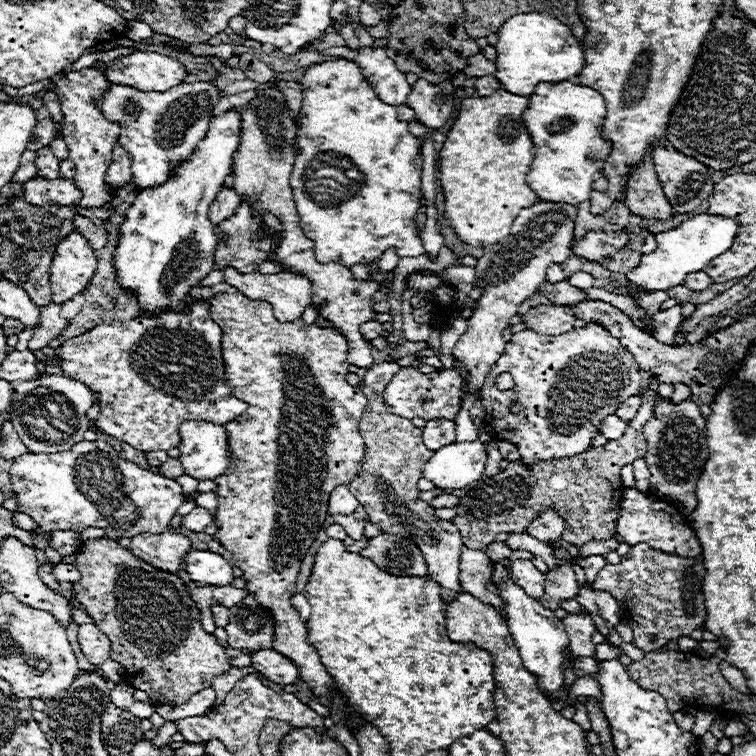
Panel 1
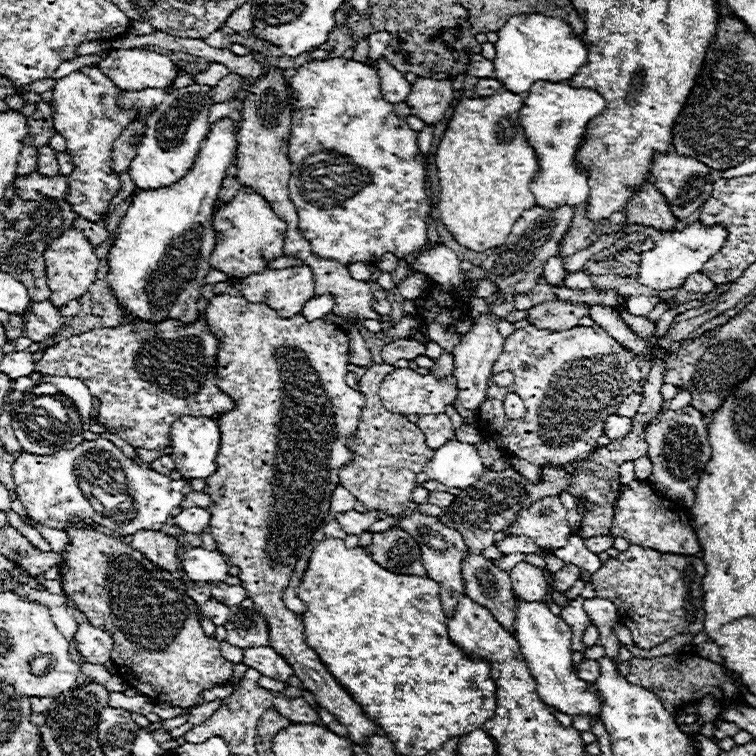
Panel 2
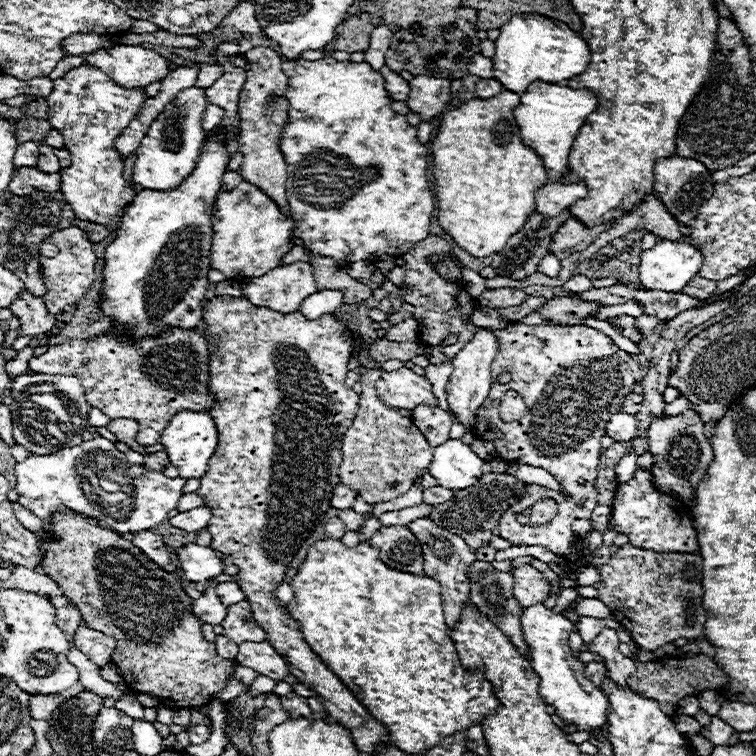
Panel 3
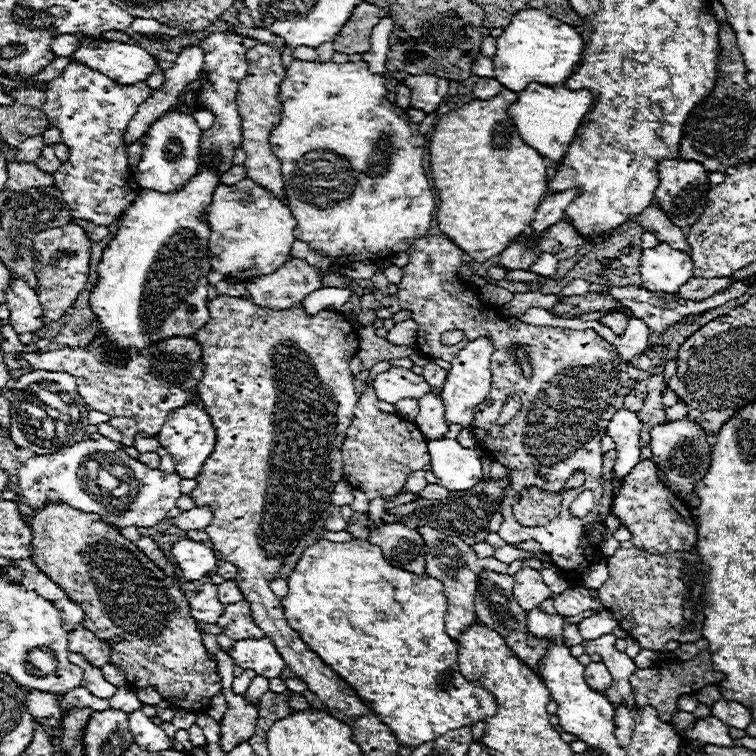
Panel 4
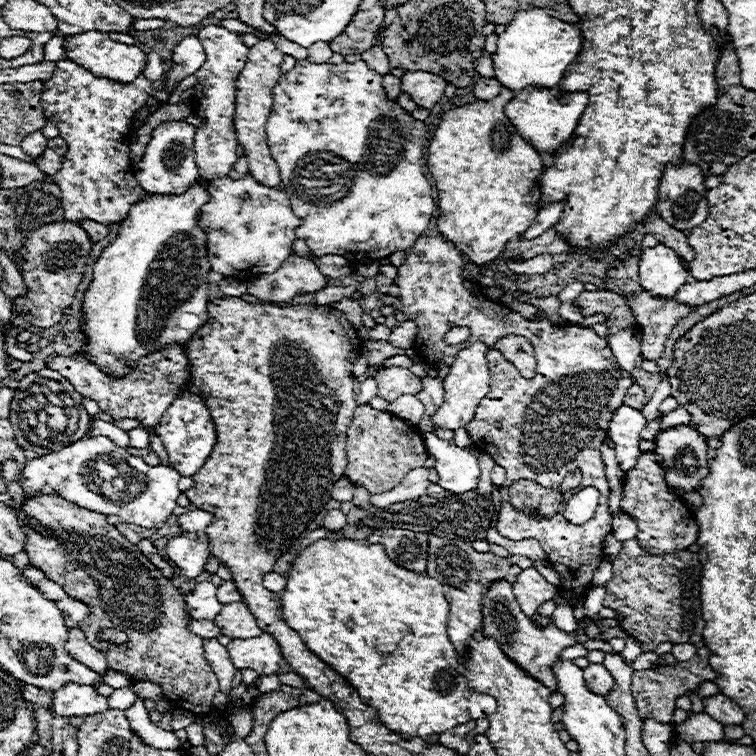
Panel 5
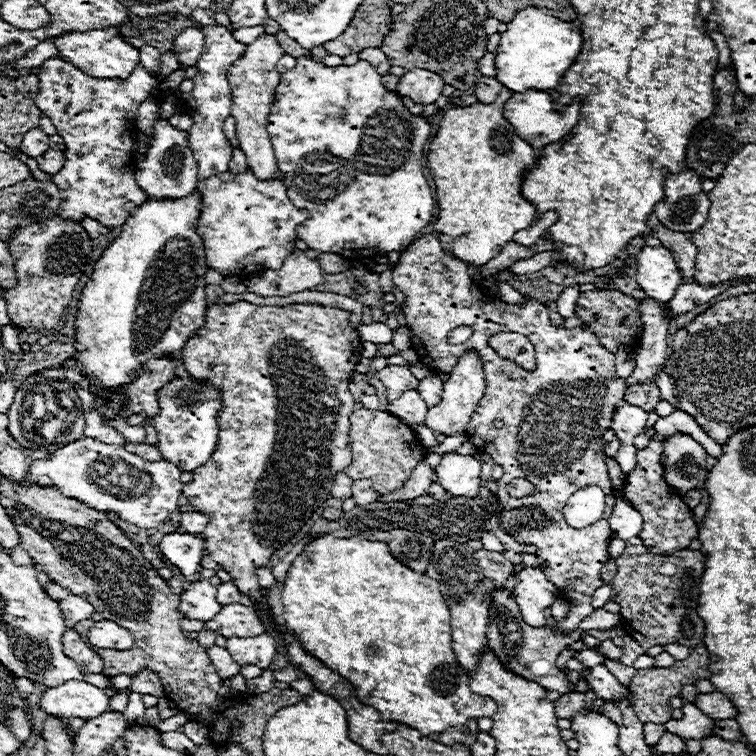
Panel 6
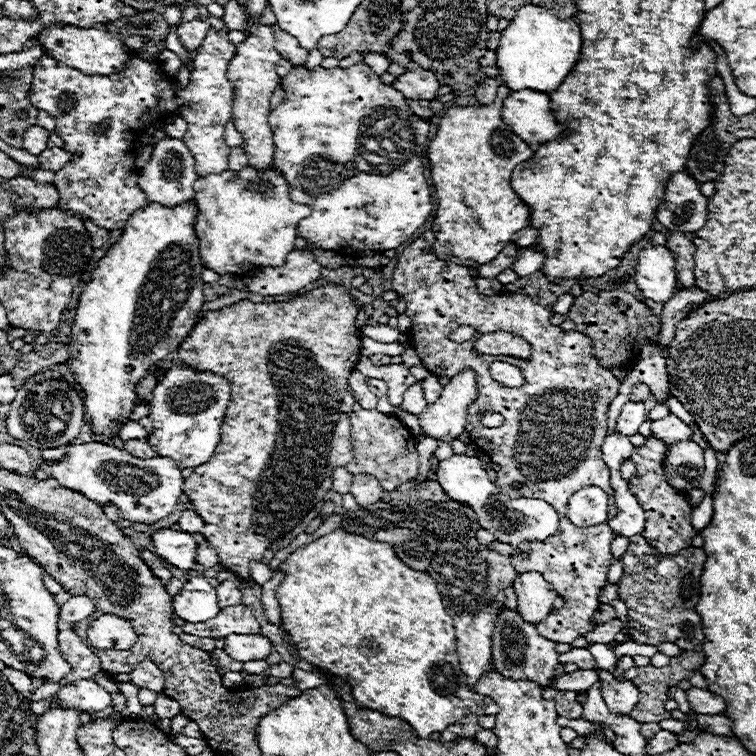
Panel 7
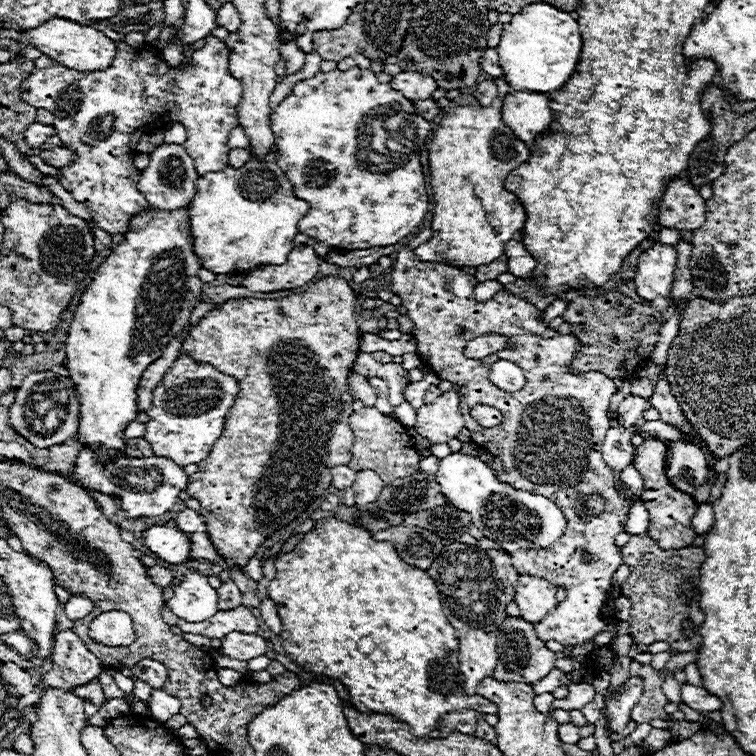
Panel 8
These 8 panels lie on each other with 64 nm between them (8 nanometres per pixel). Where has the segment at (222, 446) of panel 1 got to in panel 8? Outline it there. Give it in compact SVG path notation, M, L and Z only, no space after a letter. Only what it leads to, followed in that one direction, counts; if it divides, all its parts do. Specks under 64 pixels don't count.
M178 356L178 360L164 374L162 382L152 390L152 406L154 408L148 410L150 422L146 424L144 440L152 446L156 456L168 456L182 468L188 464L200 464L202 460L208 458L208 454L212 452L212 446L220 438L226 414L232 408L236 394L238 394L238 382L232 376L216 372L208 364L206 366L196 364L190 356Z

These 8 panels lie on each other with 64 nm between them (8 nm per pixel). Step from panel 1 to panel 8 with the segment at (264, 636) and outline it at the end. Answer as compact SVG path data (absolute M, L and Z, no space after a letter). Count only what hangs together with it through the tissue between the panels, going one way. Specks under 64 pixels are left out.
M238 606L234 610L220 610L216 612L216 616L212 616L212 620L204 620L204 622L180 620L178 626L182 632L200 634L206 638L222 638L228 632L258 632L258 620L244 606Z

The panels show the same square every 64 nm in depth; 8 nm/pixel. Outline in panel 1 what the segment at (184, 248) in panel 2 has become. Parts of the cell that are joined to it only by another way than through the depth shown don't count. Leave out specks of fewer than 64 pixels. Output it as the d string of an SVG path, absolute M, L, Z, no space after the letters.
M238 108L214 116L210 120L206 138L198 142L192 156L186 162L178 164L164 184L140 190L140 194L128 208L126 220L120 226L120 244L114 252L114 266L118 270L118 284L130 290L138 290L140 306L146 312L162 312L164 308L182 310L186 304L192 302L192 298L188 298L190 288L200 284L200 280L214 268L214 250L218 246L218 236L214 226L210 224L208 206L218 196L224 178L232 172L232 158L240 146L240 130L242 116Z

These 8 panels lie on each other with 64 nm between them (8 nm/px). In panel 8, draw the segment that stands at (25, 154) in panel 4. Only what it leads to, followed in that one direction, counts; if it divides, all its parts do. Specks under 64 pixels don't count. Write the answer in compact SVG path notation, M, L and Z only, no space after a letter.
M32 124L32 126L28 126L28 130L26 130L26 144L32 148L32 150L40 150L40 146L50 138L50 136L54 136L56 134L56 130L54 130L54 126L44 126L44 124Z

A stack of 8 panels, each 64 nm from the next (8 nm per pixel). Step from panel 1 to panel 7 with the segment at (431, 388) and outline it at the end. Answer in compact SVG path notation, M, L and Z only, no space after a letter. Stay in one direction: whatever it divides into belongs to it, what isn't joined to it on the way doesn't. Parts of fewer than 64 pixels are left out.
M360 356L356 370L368 378L384 380L388 386L388 400L392 406L398 406L402 402L402 394L408 390L408 386L418 382L404 364L388 364L388 366L376 368L376 366L372 366L370 358L366 358L366 356Z

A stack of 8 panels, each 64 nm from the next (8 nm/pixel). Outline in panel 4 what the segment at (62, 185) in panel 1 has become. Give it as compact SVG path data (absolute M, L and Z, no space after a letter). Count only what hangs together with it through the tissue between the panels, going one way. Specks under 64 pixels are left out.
M8 160L8 170L10 170L10 174L8 174L6 190L24 192L24 190L28 190L28 188L54 186L54 176L48 176L46 172L40 172L34 164Z

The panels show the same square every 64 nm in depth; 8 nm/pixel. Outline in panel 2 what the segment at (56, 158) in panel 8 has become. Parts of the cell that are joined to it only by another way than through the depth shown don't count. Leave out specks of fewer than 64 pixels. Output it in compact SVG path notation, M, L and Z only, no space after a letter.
M50 146L38 148L38 172L42 176L58 176L58 160Z

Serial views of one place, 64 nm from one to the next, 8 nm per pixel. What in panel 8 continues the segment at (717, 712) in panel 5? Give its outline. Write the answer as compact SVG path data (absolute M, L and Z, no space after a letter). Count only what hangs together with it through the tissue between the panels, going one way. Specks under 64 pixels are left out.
M692 684L682 686L682 702L696 712L714 712L722 708L722 700L718 696L706 692L706 688Z

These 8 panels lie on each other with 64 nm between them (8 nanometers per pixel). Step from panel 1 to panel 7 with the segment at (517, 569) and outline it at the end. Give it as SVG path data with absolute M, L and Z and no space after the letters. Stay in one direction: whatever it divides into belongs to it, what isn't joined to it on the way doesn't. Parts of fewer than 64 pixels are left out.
M522 572L514 580L518 610L524 620L530 624L542 622L550 610L552 602L558 596L558 592L552 588L550 582L544 580L540 572Z

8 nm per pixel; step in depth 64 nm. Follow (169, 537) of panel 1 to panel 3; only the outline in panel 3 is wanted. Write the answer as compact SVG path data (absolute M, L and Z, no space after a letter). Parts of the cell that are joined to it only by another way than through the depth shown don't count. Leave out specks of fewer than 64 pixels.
M136 532L134 538L132 538L132 544L136 548L140 548L152 562L156 562L166 572L174 572L176 570L176 562L172 560L172 554L166 548L162 536L158 536L154 532Z

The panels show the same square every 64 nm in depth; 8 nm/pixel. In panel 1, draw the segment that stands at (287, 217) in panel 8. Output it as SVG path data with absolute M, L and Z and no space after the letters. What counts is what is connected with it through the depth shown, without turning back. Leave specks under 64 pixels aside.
M246 202L240 204L240 208L236 210L234 216L230 216L228 220L224 220L218 230L222 232L222 238L218 242L218 248L214 252L214 262L218 268L224 268L224 266L234 266L238 272L244 272L244 274L250 274L254 272L264 260L266 260L266 252L270 250L272 246L272 240L266 236L266 228L278 228L280 222L274 218L274 216L264 216L264 220L260 220L258 214L252 214L250 206Z

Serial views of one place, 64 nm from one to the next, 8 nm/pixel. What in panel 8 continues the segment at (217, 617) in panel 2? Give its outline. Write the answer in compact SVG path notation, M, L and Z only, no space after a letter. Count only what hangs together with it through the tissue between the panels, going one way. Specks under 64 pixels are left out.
M192 572L176 586L168 608L186 622L204 622L218 612L218 594L206 576Z

